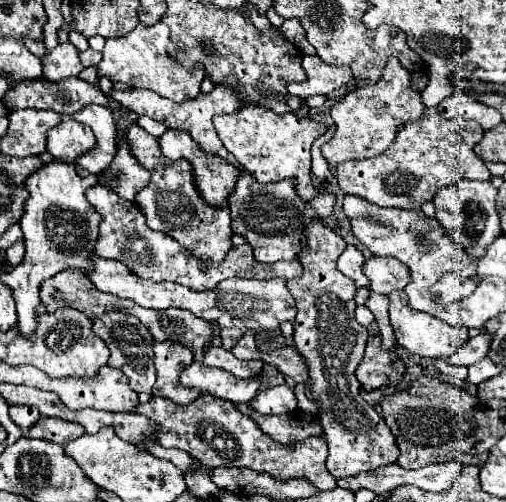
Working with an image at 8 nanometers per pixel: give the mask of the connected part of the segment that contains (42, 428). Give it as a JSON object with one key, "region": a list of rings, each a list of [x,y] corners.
{"region":[[[41,418],[29,432],[29,438],[41,438],[41,440],[49,440],[55,444],[67,444],[79,436],[83,436],[85,430],[79,424],[73,422],[63,422],[61,418]]]}

